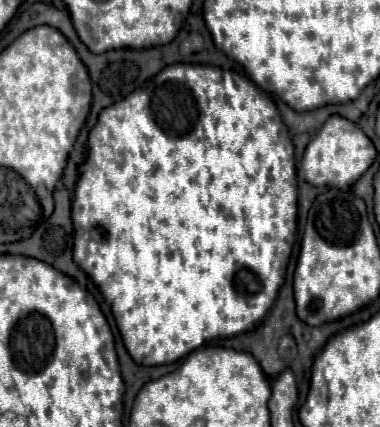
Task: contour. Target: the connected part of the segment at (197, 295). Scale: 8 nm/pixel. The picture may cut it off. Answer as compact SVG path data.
M175 64L161 70L147 88L133 92L125 100L105 108L89 134L89 158L81 168L81 178L73 198L75 224L75 264L99 286L105 302L111 306L117 328L131 358L141 366L173 364L209 340L239 336L263 322L272 308L291 256L297 232L297 174L295 150L287 126L283 124L275 102L265 96L253 80L233 70L202 64Z

